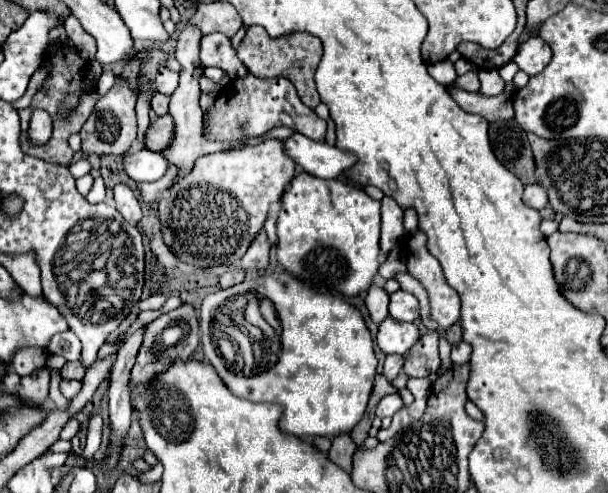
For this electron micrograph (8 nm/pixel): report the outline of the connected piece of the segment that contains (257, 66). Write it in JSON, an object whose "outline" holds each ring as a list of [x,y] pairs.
{"outline":[[[249,26],[243,40],[239,42],[239,48],[237,48],[239,60],[247,66],[247,70],[253,76],[257,76],[257,78],[283,76],[283,78],[291,80],[291,84],[299,92],[299,98],[309,108],[317,108],[319,102],[321,102],[317,88],[315,88],[315,80],[313,80],[315,70],[317,70],[319,60],[321,60],[321,52],[323,52],[321,40],[307,34],[307,32],[295,32],[295,34],[281,36],[281,38],[269,38],[265,28],[261,28],[261,26]]]}

